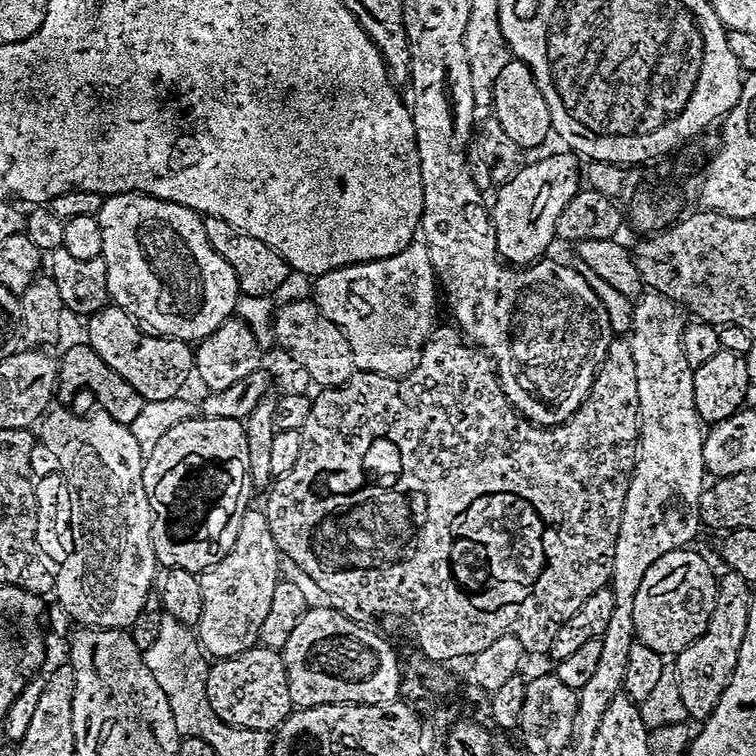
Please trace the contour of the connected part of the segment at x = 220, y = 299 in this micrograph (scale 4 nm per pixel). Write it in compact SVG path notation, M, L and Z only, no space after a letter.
M119 192L101 199L98 219L102 230L100 255L106 262L106 286L111 303L145 329L171 336L173 340L199 342L235 313L236 299L241 295L238 278L230 262L210 246L201 213L142 192Z

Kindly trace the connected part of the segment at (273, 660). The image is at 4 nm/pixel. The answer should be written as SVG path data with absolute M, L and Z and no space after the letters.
M253 646L237 656L213 659L208 666L206 694L214 712L237 728L253 728L271 733L279 729L280 723L294 711L286 662L274 648Z

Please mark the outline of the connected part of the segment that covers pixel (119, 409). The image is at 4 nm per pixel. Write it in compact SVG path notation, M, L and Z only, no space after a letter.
M86 342L72 344L64 353L59 353L58 367L56 369L56 382L59 399L72 400L71 407L77 413L84 414L89 411L88 404L96 403L103 411L109 412L118 422L130 425L134 418L141 413L145 400Z

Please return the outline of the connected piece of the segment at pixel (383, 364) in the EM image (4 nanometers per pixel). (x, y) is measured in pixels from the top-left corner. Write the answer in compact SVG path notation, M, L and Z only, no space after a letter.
M423 242L405 244L402 250L381 260L363 260L361 264L332 268L315 277L314 284L315 304L346 334L359 371L404 376L416 365L420 350L437 323L438 285Z

